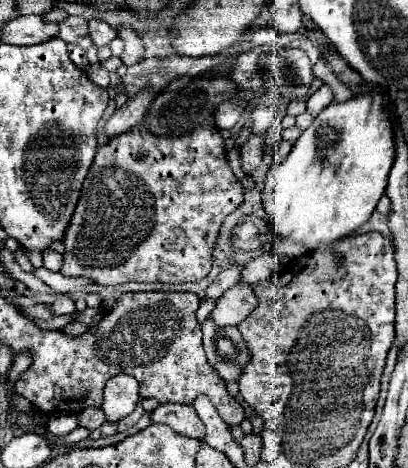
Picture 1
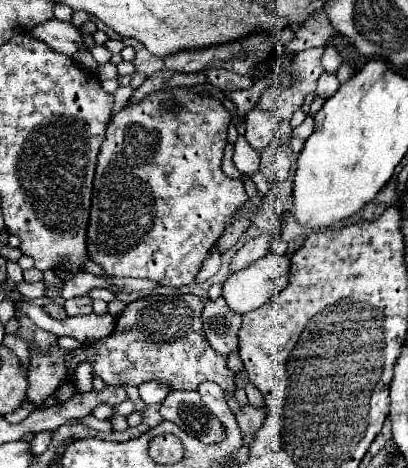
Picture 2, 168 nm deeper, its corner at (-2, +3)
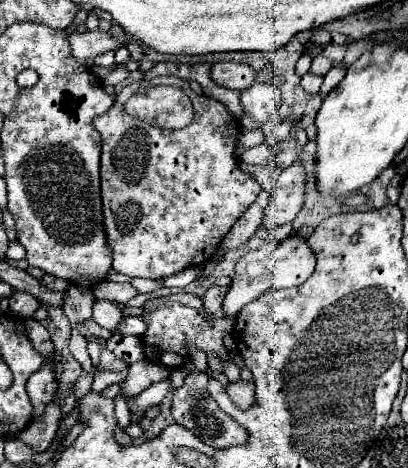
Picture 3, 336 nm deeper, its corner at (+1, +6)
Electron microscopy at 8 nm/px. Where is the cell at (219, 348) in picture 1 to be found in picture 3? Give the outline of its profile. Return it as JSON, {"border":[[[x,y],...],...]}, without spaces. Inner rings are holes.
{"border":[[[213,285],[205,297],[203,297],[203,303],[205,303],[205,309],[213,315],[213,317],[225,317],[225,313],[221,311],[221,303],[223,303],[223,297],[225,293],[229,291],[229,287],[217,287]]]}

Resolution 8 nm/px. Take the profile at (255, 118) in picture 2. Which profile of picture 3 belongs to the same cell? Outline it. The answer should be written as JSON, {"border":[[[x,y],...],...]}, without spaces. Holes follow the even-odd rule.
{"border":[[[253,83],[249,89],[241,93],[241,105],[245,113],[249,113],[261,127],[271,119],[271,115],[279,109],[281,91],[271,83]]]}

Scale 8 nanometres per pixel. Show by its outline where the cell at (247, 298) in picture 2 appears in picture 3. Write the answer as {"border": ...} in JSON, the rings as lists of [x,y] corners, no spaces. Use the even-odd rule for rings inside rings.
{"border":[[[287,237],[283,243],[265,243],[263,247],[259,247],[257,251],[249,251],[239,263],[237,263],[237,271],[231,283],[231,289],[227,293],[227,297],[223,299],[223,313],[227,313],[229,317],[235,317],[243,305],[247,305],[249,301],[255,301],[255,297],[259,297],[265,289],[269,287],[297,287],[301,283],[305,283],[313,269],[315,269],[315,257],[313,251],[307,247],[307,239],[303,237]]]}

